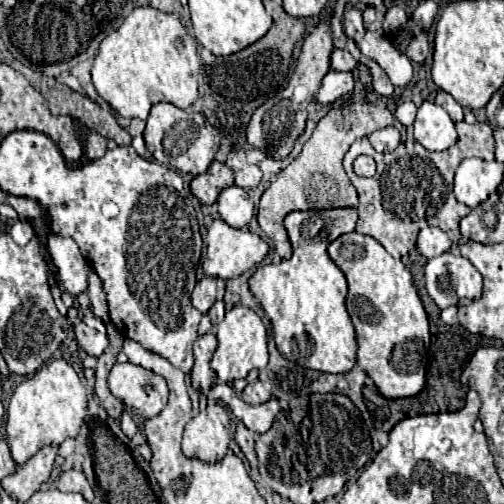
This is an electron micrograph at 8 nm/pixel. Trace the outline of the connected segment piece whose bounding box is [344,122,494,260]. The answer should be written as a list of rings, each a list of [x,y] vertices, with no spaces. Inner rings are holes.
[[[462,122],[462,124],[464,126],[456,126],[458,142],[444,152],[430,152],[412,140],[402,142],[394,152],[382,152],[382,154],[374,152],[368,138],[360,138],[350,146],[350,150],[344,156],[344,170],[350,176],[360,196],[360,204],[358,204],[360,220],[356,224],[356,232],[376,238],[396,260],[400,260],[410,250],[410,244],[404,242],[408,242],[408,238],[416,234],[416,222],[420,218],[424,218],[432,226],[442,228],[444,232],[458,230],[460,220],[470,212],[470,208],[460,204],[452,192],[452,176],[458,164],[464,158],[472,158],[472,156],[494,160],[494,138],[490,124],[482,124],[482,122],[476,124]],[[360,154],[368,154],[368,156],[372,154],[372,158],[376,160],[378,170],[372,178],[356,176],[352,168],[352,160],[356,160],[356,156]]]

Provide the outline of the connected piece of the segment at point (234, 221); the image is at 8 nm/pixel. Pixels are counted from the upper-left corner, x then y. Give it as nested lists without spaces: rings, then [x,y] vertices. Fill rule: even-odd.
[[[228,186],[218,196],[220,218],[232,228],[244,228],[254,216],[254,202],[240,186]]]

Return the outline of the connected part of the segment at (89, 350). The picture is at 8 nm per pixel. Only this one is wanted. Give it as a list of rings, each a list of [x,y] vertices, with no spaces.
[[[84,322],[76,324],[74,326],[74,332],[76,332],[76,340],[78,340],[78,346],[88,354],[88,356],[100,356],[106,346],[108,346],[108,336],[96,328],[90,328],[86,326]]]

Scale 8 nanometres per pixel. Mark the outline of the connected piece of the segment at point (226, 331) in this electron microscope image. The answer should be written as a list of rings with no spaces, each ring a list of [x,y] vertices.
[[[234,306],[232,310],[228,310],[224,320],[216,326],[216,338],[218,348],[212,356],[210,366],[220,382],[234,382],[236,378],[246,378],[252,368],[264,368],[268,364],[266,326],[254,310],[246,306]]]

